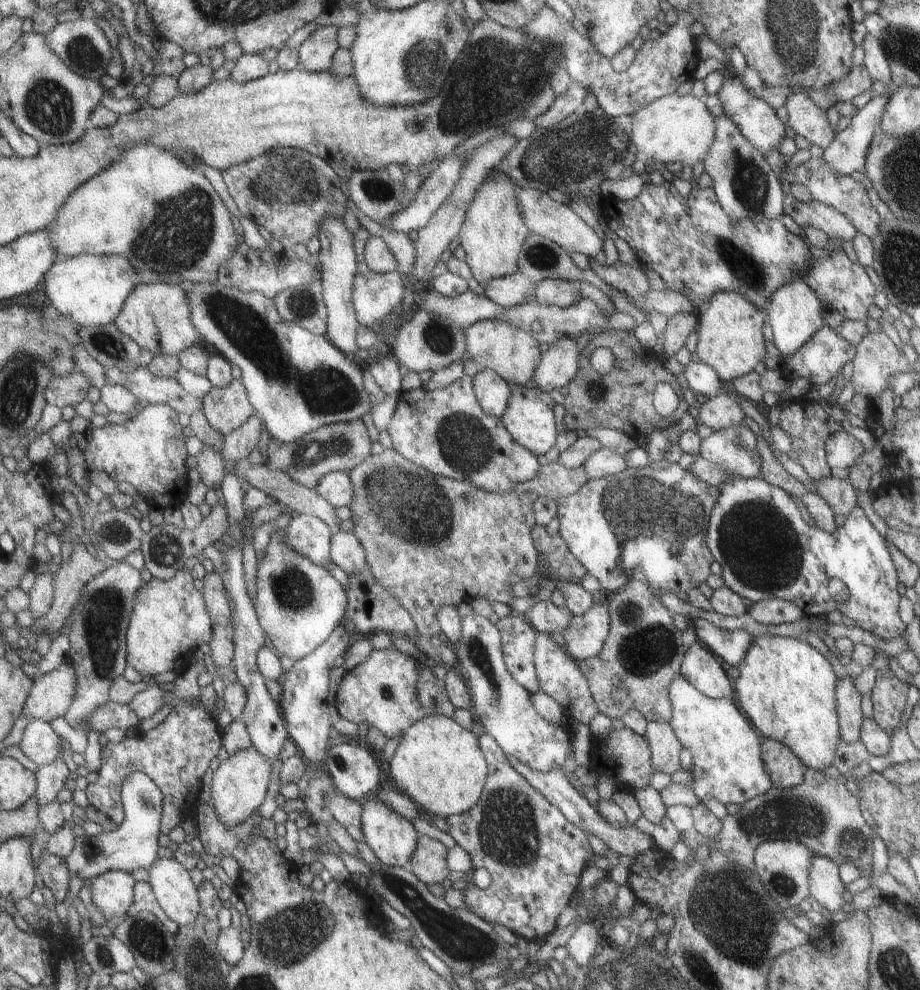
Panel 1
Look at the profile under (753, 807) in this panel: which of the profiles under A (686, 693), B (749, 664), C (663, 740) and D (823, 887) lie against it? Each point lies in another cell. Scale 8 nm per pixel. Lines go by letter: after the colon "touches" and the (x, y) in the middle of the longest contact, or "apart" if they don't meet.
A: touches (756, 795)
B: touches (819, 769)
C: apart
D: touches (827, 857)

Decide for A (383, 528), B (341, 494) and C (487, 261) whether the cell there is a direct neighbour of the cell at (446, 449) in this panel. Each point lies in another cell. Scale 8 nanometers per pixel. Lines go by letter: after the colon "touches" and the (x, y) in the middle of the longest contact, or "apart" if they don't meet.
A: touches (462, 479)
B: apart
C: apart

